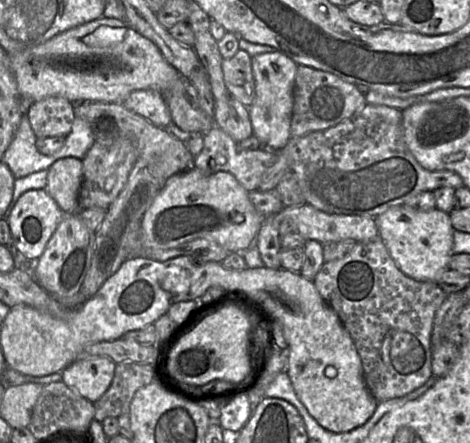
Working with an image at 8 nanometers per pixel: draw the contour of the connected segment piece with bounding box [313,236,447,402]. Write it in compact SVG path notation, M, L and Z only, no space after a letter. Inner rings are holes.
M379 236L371 241L356 242L354 248L344 257L333 261L324 262L316 274L313 283L321 297L337 313L344 327L350 334L362 361L366 385L378 402L384 402L390 399L406 396L407 394L424 385L432 377L431 335L433 329L433 320L437 310L444 302L447 294L434 282L417 281L406 276L396 265L395 261L391 258L386 245Z

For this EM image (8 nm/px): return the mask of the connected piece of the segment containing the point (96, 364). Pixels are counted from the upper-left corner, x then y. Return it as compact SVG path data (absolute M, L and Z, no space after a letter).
M108 357L77 359L61 371L62 381L90 402L96 402L109 388L116 363Z

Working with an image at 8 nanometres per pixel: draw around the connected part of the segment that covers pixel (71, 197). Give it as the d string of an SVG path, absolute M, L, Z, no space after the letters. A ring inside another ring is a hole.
M75 157L61 158L49 167L45 190L64 213L74 213L78 211L82 179L82 161Z

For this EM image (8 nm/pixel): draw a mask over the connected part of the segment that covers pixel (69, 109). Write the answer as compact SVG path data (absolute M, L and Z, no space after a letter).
M48 97L34 102L27 115L37 139L66 137L75 119L74 105L61 97Z

